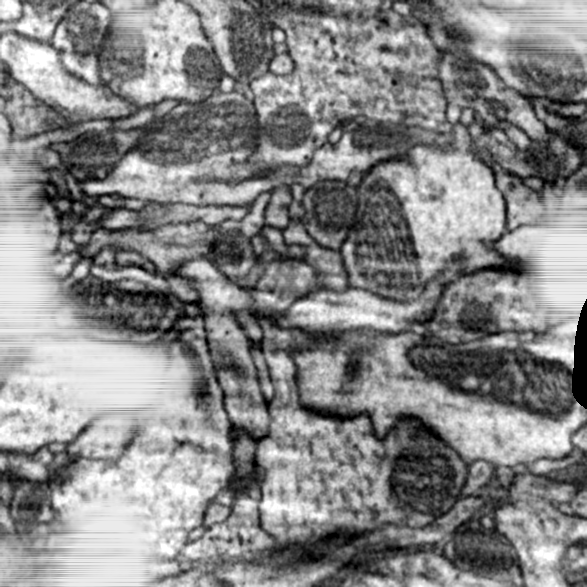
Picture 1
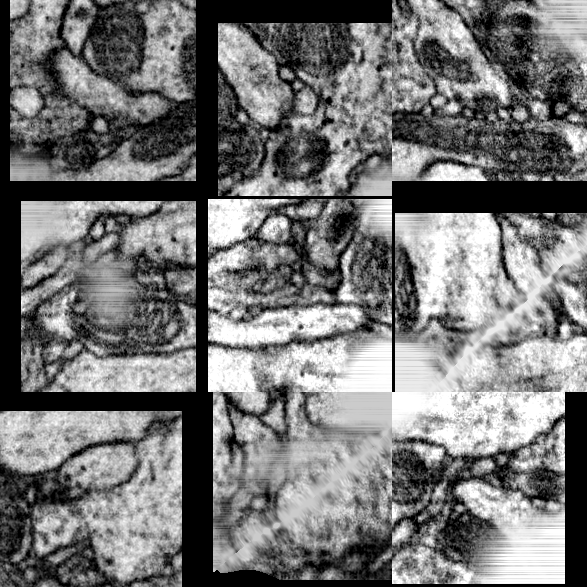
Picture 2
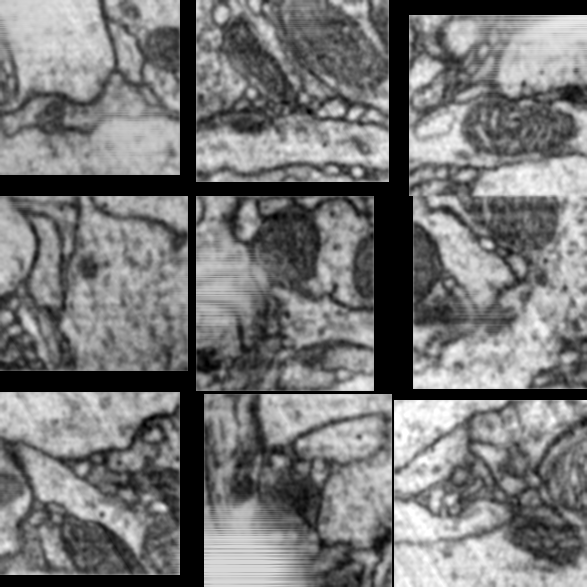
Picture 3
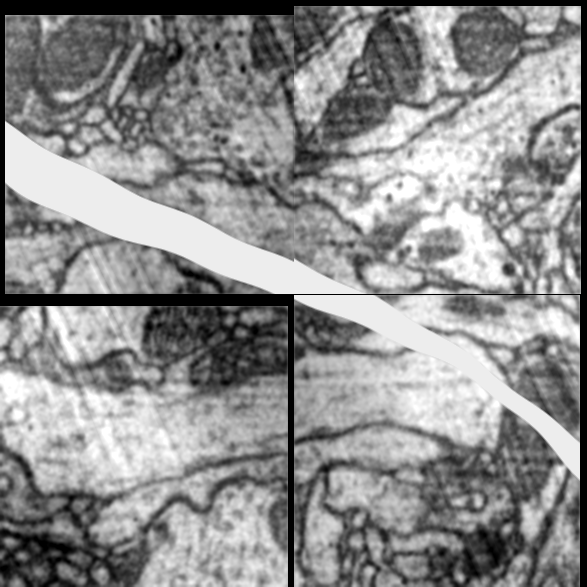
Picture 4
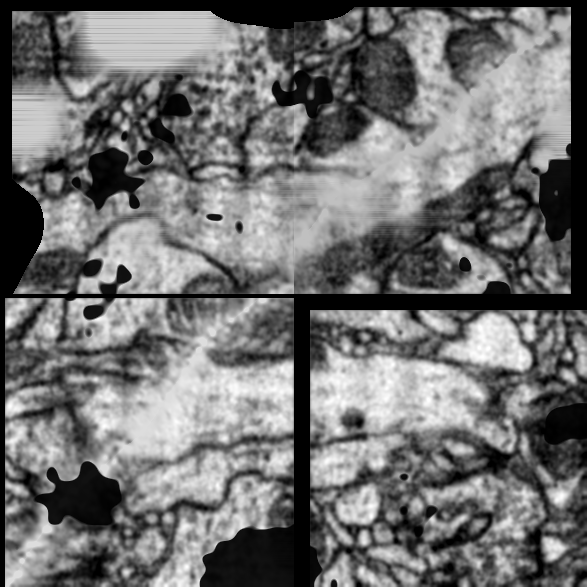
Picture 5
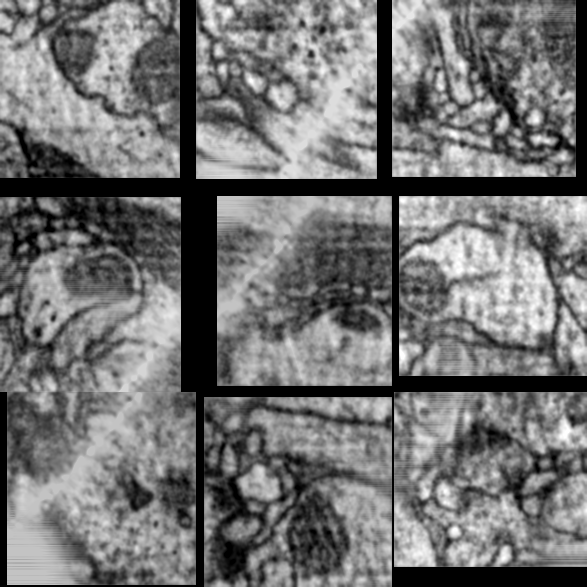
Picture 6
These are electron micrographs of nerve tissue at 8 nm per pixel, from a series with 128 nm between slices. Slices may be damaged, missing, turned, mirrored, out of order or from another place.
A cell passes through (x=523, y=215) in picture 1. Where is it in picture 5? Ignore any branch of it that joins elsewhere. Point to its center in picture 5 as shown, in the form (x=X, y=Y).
(x=43, y=331)

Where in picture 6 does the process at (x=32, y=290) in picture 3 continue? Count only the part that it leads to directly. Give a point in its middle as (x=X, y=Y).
(x=279, y=577)

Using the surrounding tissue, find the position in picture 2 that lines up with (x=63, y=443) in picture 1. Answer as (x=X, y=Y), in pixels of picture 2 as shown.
(x=41, y=470)

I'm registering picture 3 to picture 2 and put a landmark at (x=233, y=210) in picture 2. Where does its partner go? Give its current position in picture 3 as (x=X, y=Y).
(x=428, y=404)

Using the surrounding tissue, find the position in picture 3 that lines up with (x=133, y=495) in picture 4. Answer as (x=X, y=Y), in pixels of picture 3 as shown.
(x=30, y=453)

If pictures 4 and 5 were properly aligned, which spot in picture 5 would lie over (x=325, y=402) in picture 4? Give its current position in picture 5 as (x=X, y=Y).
(x=352, y=406)

